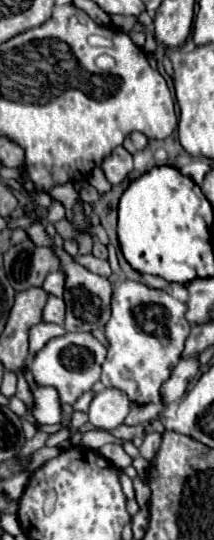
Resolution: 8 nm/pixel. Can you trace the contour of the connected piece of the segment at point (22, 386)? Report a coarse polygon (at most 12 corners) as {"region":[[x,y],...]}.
{"region":[[17,373],[17,397],[29,405],[29,385],[23,373]]}

